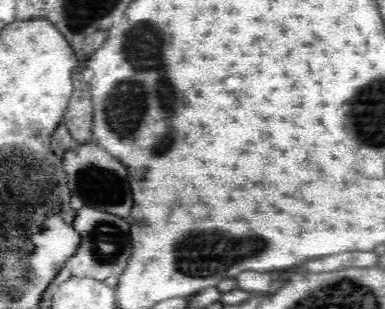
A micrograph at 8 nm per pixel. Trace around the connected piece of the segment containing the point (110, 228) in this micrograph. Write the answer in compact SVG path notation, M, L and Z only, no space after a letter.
M84 207L78 211L74 229L82 235L82 243L76 255L70 257L68 261L72 277L94 278L95 281L100 282L108 277L120 277L133 253L132 243L130 243L130 225L126 223L126 219L102 213L94 207Z

